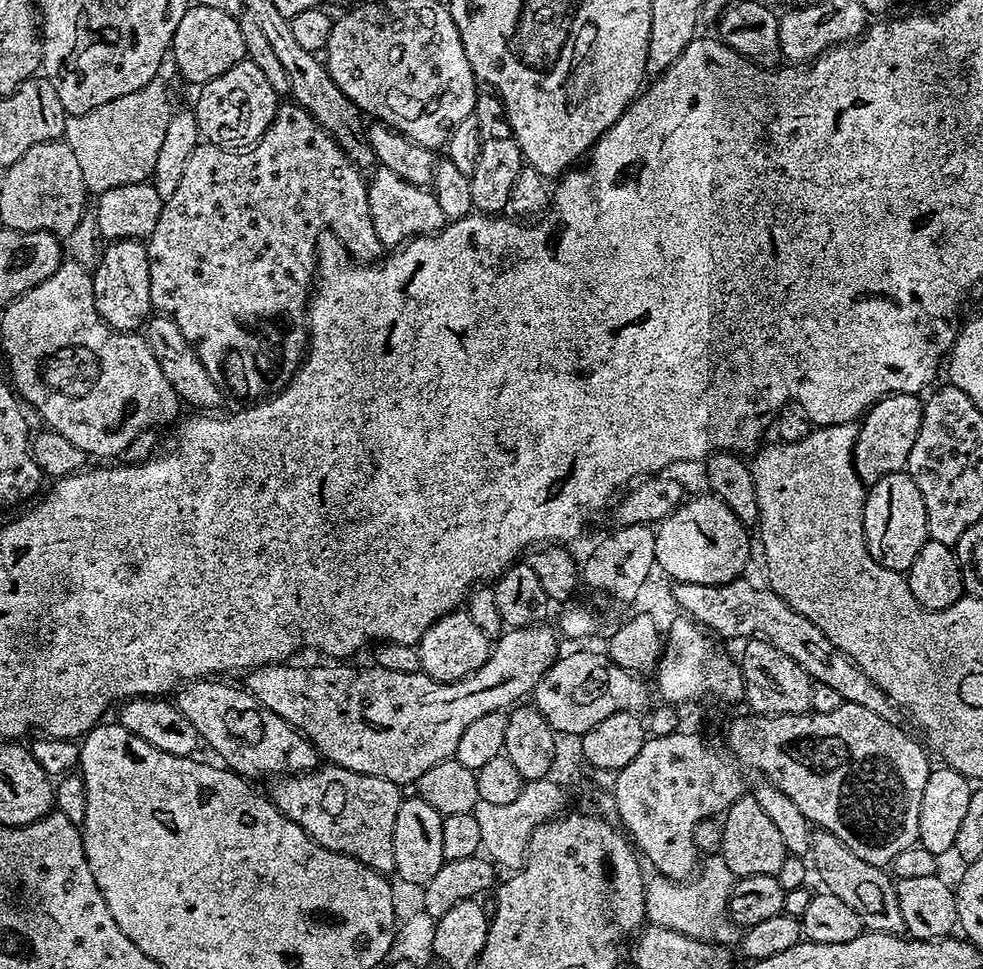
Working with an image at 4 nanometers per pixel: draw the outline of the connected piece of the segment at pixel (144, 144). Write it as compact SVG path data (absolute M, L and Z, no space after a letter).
M151 80L146 86L134 90L134 94L122 94L122 98L106 102L106 106L98 106L81 116L68 116L65 119L62 139L70 146L70 150L74 150L74 158L78 158L78 166L82 170L84 187L89 193L99 194L114 190L114 186L142 184L151 177L154 162L158 162L162 138L166 138L166 126L170 126L174 111L172 100L168 97L168 88L162 80Z

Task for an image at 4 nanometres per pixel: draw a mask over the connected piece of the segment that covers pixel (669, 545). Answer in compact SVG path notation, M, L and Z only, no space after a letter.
M705 494L685 499L666 519L660 521L656 528L656 568L666 575L673 576L676 584L729 584L745 575L744 567L748 564L748 555L752 544L748 541L749 529L726 506L726 502L717 496Z

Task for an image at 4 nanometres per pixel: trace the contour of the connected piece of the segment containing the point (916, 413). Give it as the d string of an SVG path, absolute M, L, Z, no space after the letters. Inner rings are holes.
M894 392L884 396L864 413L858 424L852 461L858 478L871 486L886 478L886 474L903 472L908 466L908 455L914 450L914 438L922 426L924 400L910 392Z

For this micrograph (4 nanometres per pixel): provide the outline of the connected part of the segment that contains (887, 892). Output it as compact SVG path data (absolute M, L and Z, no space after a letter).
M823 830L813 831L810 864L815 875L816 872L820 875L824 883L821 885L830 894L834 894L834 898L842 898L846 906L851 906L854 914L862 918L867 931L885 932L891 936L905 931L893 877L881 865L858 858L858 854L854 854L854 850L847 848L838 837Z

